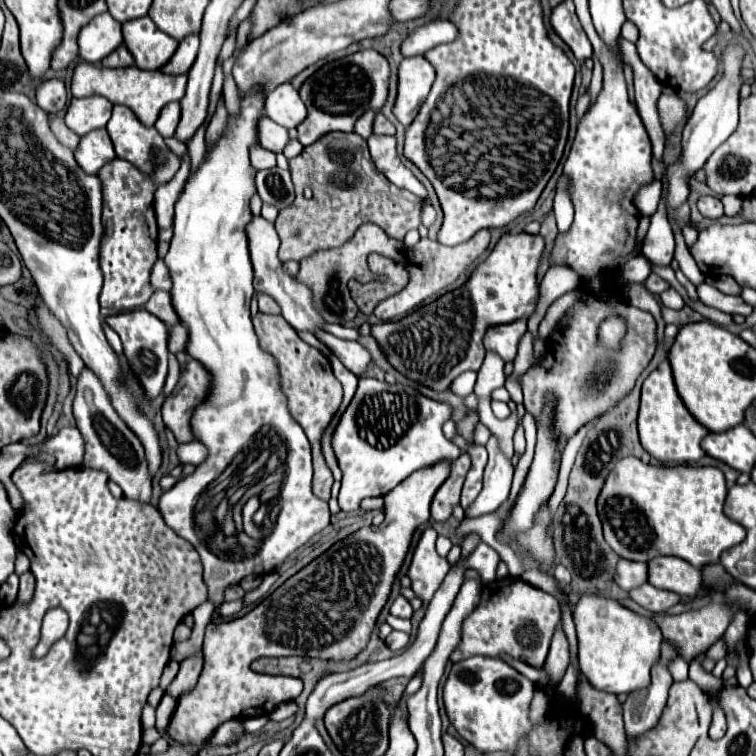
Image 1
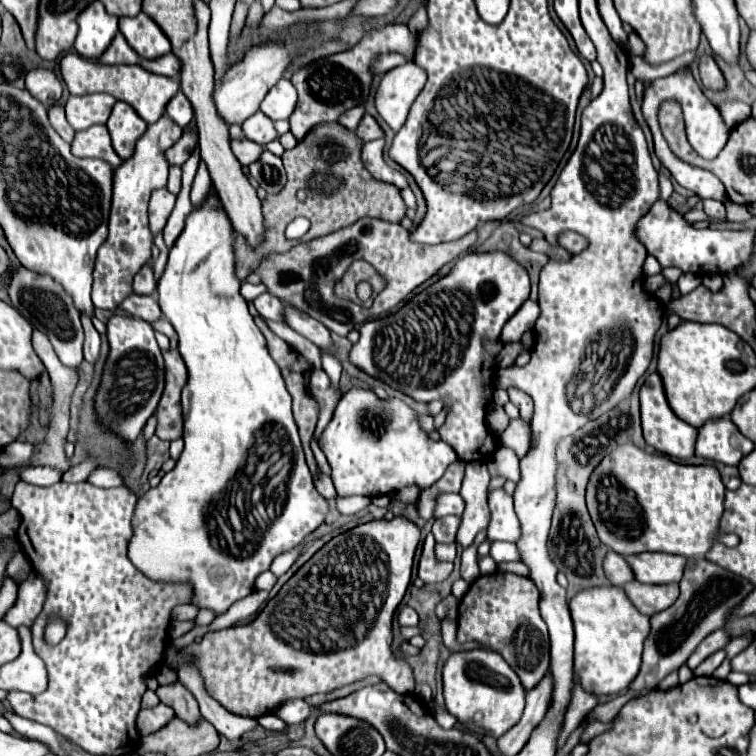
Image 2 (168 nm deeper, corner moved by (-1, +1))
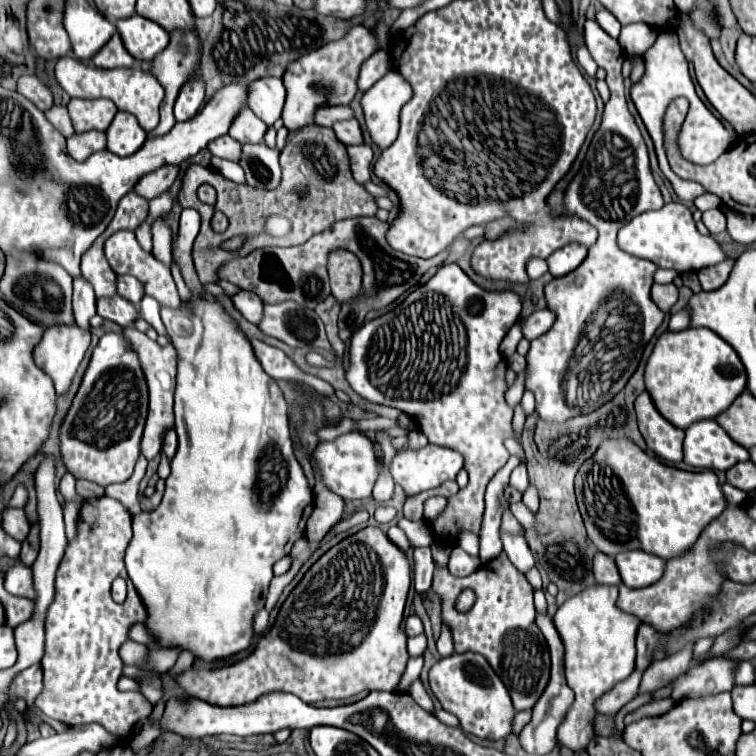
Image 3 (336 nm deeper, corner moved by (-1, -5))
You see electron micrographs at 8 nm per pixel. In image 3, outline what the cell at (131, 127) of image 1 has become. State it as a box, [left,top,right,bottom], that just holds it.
[107,111,147,157]

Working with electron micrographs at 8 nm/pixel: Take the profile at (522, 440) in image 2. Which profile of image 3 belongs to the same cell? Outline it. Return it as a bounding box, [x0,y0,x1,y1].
[511,463,529,493]

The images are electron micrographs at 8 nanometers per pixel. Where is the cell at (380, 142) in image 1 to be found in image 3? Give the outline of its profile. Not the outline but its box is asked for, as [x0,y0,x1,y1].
[347,145,373,183]

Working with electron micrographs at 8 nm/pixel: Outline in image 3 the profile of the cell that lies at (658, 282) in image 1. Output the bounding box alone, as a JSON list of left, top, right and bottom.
[651,283,677,313]

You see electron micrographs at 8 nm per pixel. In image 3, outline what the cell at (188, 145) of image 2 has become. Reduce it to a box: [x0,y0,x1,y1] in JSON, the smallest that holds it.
[135,165,181,201]

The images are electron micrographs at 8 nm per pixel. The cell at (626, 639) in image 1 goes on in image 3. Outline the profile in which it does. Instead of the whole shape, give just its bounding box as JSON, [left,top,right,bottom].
[553,585,641,751]

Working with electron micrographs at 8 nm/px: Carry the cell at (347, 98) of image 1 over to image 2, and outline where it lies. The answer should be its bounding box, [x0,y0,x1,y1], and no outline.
[289,23,415,141]

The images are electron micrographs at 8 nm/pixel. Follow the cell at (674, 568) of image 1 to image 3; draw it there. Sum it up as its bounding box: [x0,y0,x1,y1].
[615,551,665,587]

